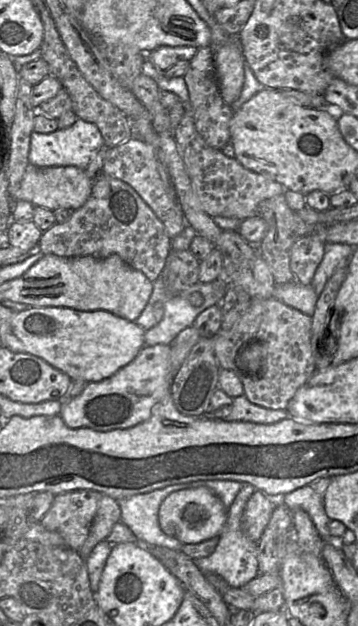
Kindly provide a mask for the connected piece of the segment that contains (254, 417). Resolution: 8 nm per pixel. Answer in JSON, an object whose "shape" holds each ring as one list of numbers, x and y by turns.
{"shape":[[243,394,233,398,231,410,222,420,253,422,257,424,273,424,287,418,288,412,281,409,268,409,251,403]]}

